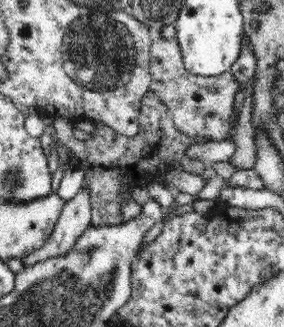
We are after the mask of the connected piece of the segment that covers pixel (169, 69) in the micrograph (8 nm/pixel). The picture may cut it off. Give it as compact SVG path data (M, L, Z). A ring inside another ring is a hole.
M176 39L154 40L150 51L152 81L149 89L168 106L178 131L190 137L207 137L217 142L226 140L230 131L230 115L234 113L234 95L238 91L238 81L231 72L216 77L190 74L184 67Z

